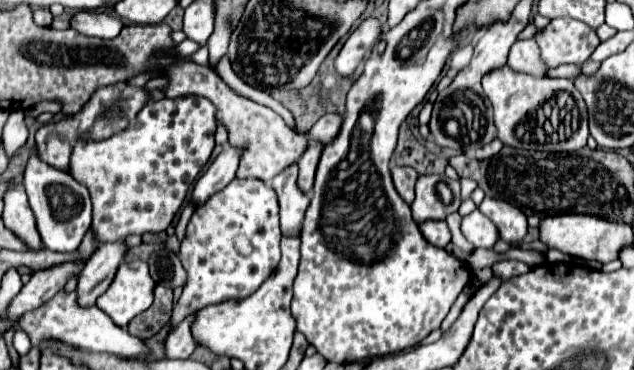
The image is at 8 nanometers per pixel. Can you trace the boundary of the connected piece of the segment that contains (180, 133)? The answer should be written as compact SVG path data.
M162 98L144 106L130 126L104 142L78 142L70 158L70 174L82 182L92 196L92 228L96 238L104 242L124 240L130 234L162 232L170 226L174 214L182 206L188 188L206 166L214 150L214 130L218 126L214 118L214 106L206 98Z

